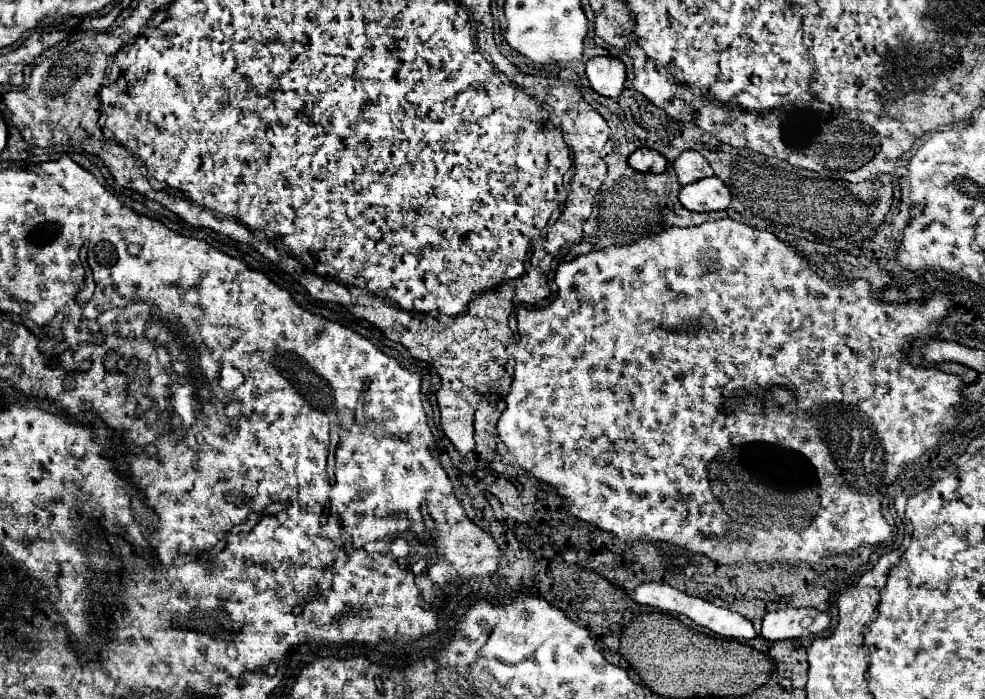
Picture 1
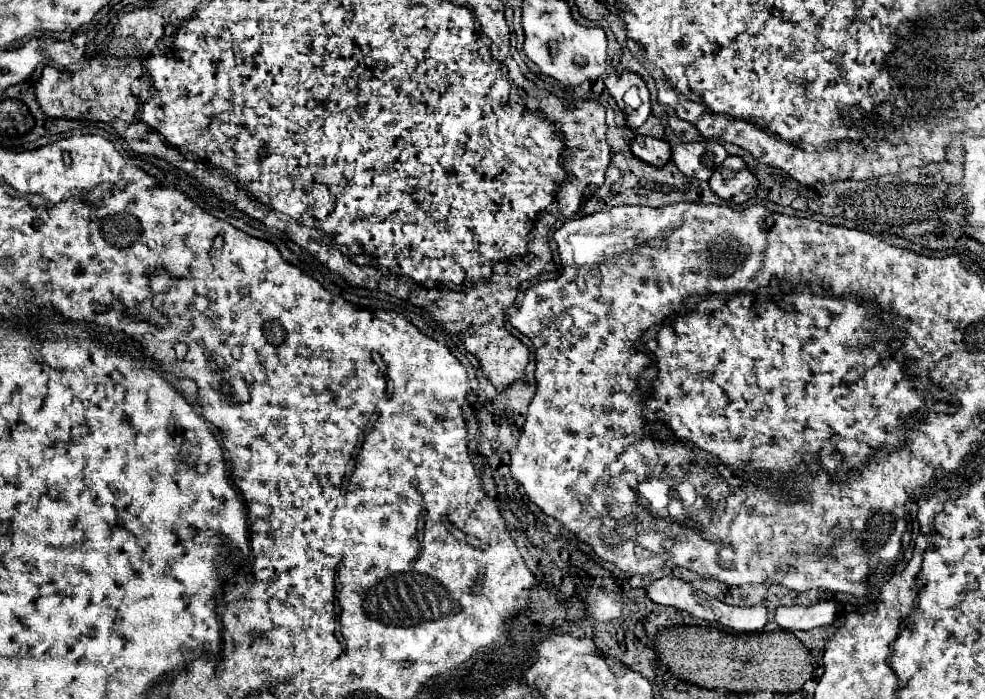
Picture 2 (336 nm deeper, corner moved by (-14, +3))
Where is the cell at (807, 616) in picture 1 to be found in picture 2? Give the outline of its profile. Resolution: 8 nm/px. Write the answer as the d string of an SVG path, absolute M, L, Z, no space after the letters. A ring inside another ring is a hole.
M817 602L811 606L777 608L773 620L779 628L789 630L789 632L829 626L835 620L835 602Z

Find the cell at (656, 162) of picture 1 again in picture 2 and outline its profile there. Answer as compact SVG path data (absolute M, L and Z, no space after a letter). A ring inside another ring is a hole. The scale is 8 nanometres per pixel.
M635 136L631 142L631 152L651 166L665 166L671 158L671 146L661 138L649 136Z

